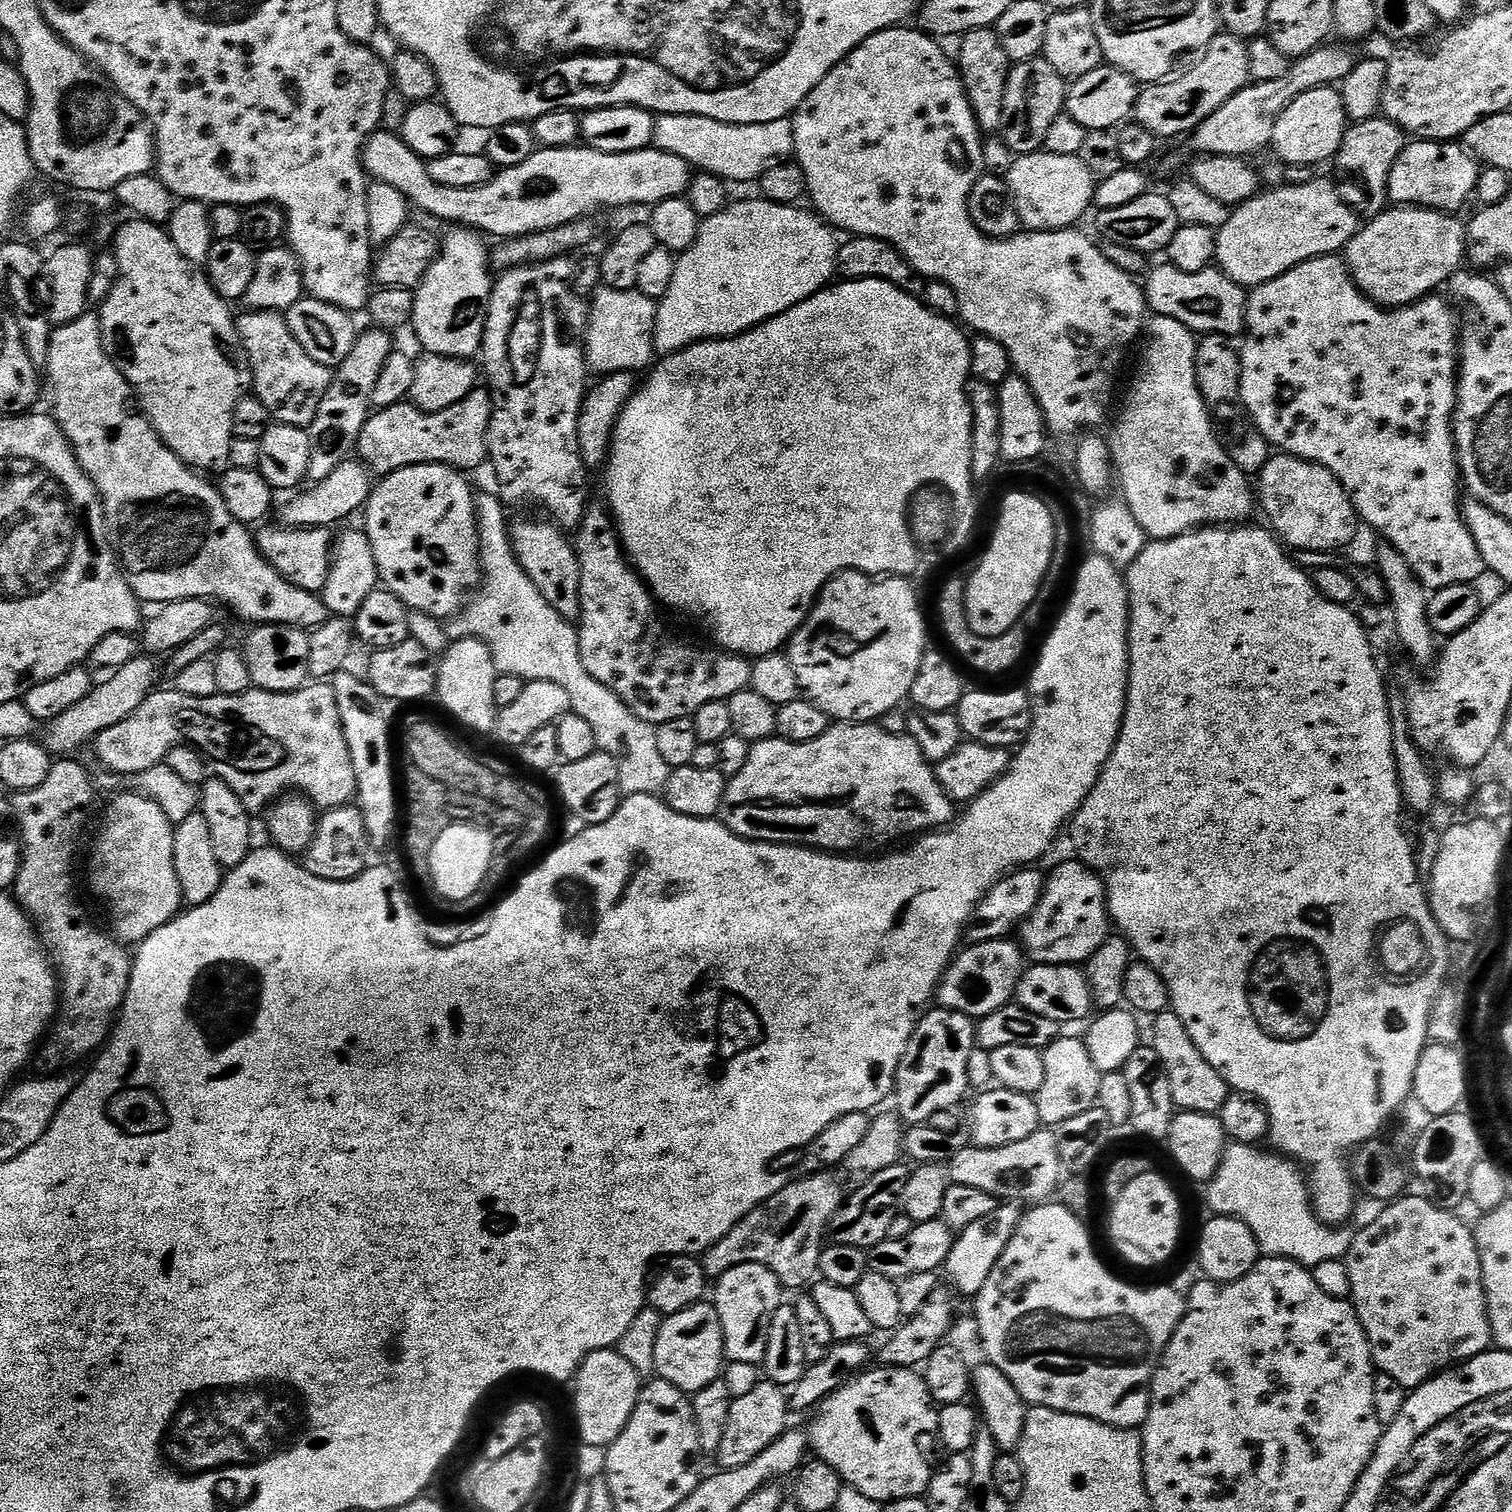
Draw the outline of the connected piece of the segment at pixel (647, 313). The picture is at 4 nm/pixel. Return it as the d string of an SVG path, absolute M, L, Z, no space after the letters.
M601 287L599 291L596 297L591 297L588 330L584 334L584 359L589 369L593 373L600 372L596 374L647 369L654 357L652 339L656 329L657 301L635 290L623 292Z

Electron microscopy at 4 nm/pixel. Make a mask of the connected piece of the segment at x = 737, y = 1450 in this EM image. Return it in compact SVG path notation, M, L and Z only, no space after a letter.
M762 1382L750 1390L750 1394L742 1394L742 1398L733 1400L730 1406L730 1418L726 1422L726 1430L722 1434L719 1467L721 1469L746 1466L766 1446L770 1446L789 1427L788 1412L790 1413L790 1400L785 1389L779 1384Z

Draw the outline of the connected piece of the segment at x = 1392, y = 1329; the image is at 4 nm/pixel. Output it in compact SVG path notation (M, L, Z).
M1405 1194L1389 1203L1385 1212L1380 1212L1361 1232L1357 1231L1352 1238L1352 1245L1346 1257L1346 1263L1350 1270L1350 1286L1352 1294L1350 1303L1356 1309L1356 1317L1360 1320L1362 1330L1368 1339L1372 1363L1379 1371L1390 1374L1403 1388L1409 1390L1420 1387L1426 1380L1433 1376L1459 1365L1465 1360L1472 1360L1475 1356L1481 1356L1483 1352L1493 1347L1492 1327L1488 1321L1488 1303L1484 1293L1484 1279L1482 1278L1482 1262L1478 1258L1478 1246L1471 1227L1467 1228L1456 1217L1455 1211L1434 1206L1423 1195L1411 1196Z

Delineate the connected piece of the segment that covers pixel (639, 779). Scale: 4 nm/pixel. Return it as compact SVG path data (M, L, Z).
M481 495L476 502L482 579L474 595L449 623L453 623L448 628L450 637L479 637L483 640L493 655L497 673L514 674L525 682L558 682L558 686L570 694L572 711L590 722L597 749L610 754L614 762L618 762L621 793L629 796L663 793L670 769L666 762L662 762L662 754L658 754L655 727L642 722L642 718L631 712L618 694L586 674L586 666L582 666L580 657L580 637L573 621L564 620L562 614L538 594L538 586L534 586L526 570L522 570L512 549L509 521L504 521L505 505L492 496Z

